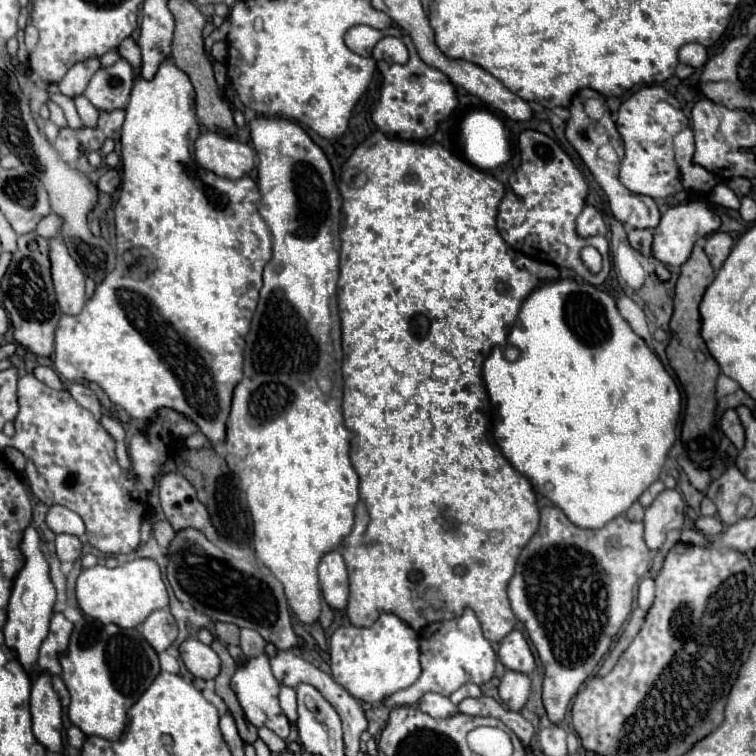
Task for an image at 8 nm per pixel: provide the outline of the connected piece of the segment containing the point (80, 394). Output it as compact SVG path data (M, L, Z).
M73 384L73 386L69 388L69 392L71 392L71 396L73 396L83 408L91 410L97 420L101 418L101 404L99 404L99 400L97 400L97 396L93 394L91 388L87 388L87 386L83 386L83 384Z

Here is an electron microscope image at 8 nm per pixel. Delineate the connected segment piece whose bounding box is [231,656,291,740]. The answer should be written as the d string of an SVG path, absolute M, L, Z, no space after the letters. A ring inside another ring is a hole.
M257 656L257 658L249 658L245 664L241 664L235 672L235 676L231 678L231 688L245 712L245 718L255 726L255 728L269 728L273 730L279 738L287 740L291 724L287 720L287 716L283 714L277 694L279 694L279 682L273 678L271 666L269 666L269 658L267 656Z

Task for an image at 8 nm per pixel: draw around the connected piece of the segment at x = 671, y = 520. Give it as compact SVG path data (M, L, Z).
M663 490L655 502L645 510L645 542L649 550L659 550L667 532L683 528L685 500L677 490Z

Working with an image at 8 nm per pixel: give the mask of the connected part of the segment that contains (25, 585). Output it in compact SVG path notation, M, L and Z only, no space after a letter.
M27 526L21 534L19 544L21 554L25 556L25 566L17 572L9 608L7 608L7 624L5 624L5 642L9 648L17 650L19 662L27 672L31 672L37 664L37 654L41 648L41 642L45 640L45 634L49 632L49 620L53 616L53 604L55 604L55 588L49 578L49 564L43 556L43 550L39 548L39 534L33 526Z

